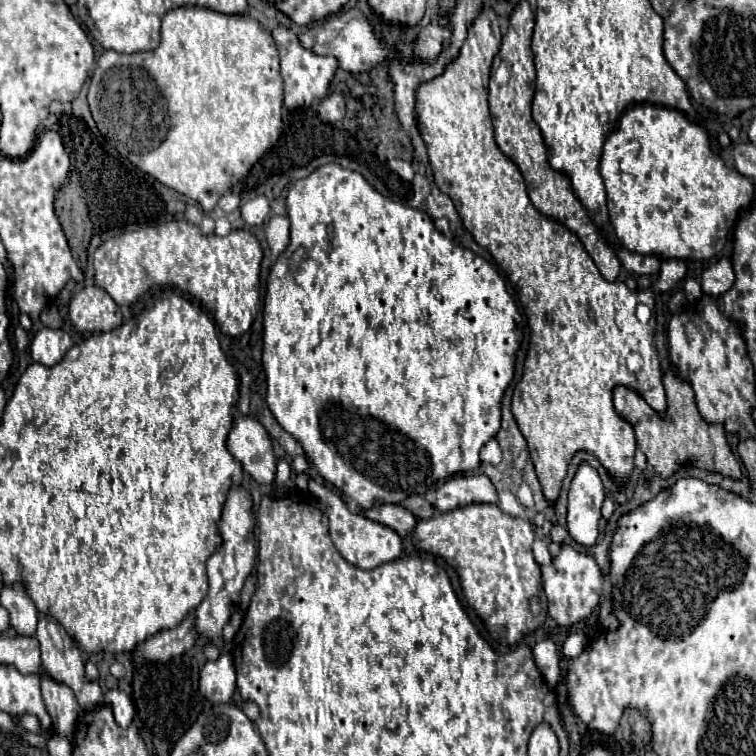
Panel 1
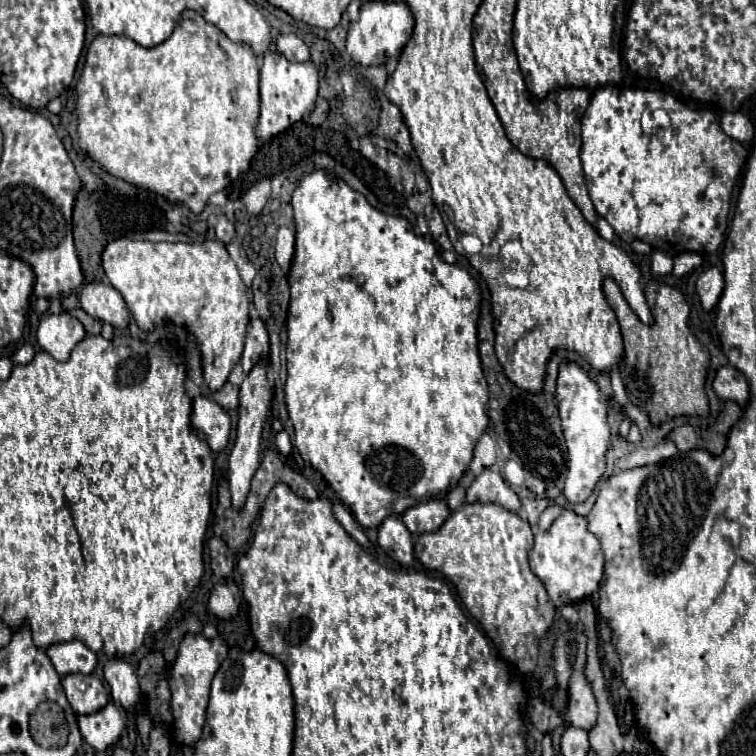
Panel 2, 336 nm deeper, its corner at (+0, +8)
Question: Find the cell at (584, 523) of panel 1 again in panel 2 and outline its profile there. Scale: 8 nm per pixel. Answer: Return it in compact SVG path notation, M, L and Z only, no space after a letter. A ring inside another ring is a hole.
M564 364L560 368L556 394L562 430L568 446L568 476L564 496L570 504L582 504L588 500L590 492L594 490L594 484L606 470L606 450L610 444L610 430L606 422L608 400L578 364Z

